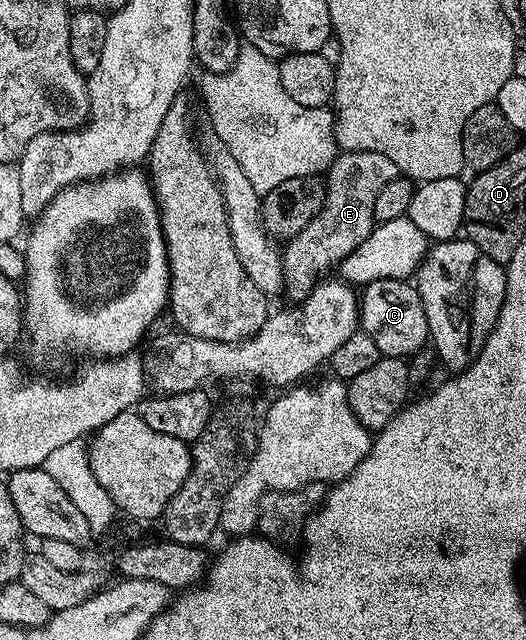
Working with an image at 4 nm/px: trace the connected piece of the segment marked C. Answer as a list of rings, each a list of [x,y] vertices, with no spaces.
[[[406,280],[374,281],[365,285],[360,292],[360,328],[361,331],[376,342],[376,350],[380,350],[383,356],[397,356],[409,358],[415,352],[423,351],[427,347],[430,331],[428,330],[428,318],[424,314],[422,299],[417,287]]]

